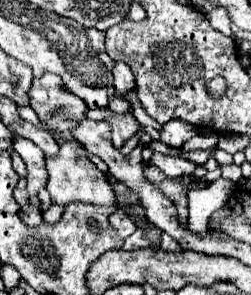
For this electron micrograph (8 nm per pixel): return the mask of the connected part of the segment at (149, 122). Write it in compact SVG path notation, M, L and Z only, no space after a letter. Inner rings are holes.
M137 89L132 90L127 94L127 100L132 105L133 115L142 126L152 126L158 132L161 130L162 125L160 125L157 121L151 118L141 106L141 103L137 98Z

